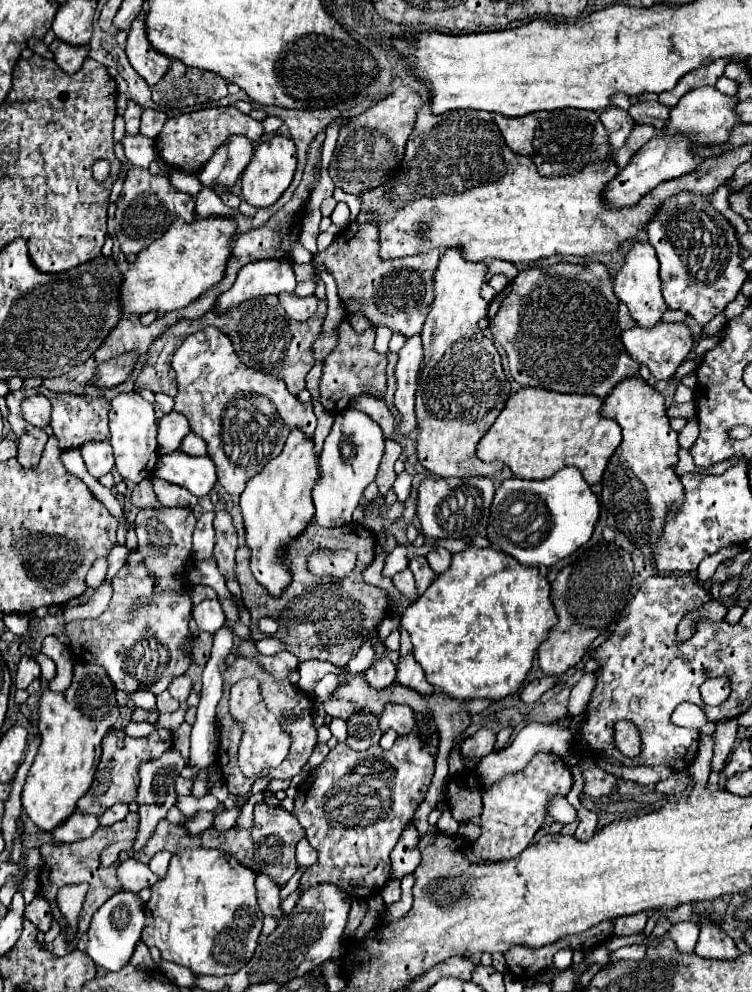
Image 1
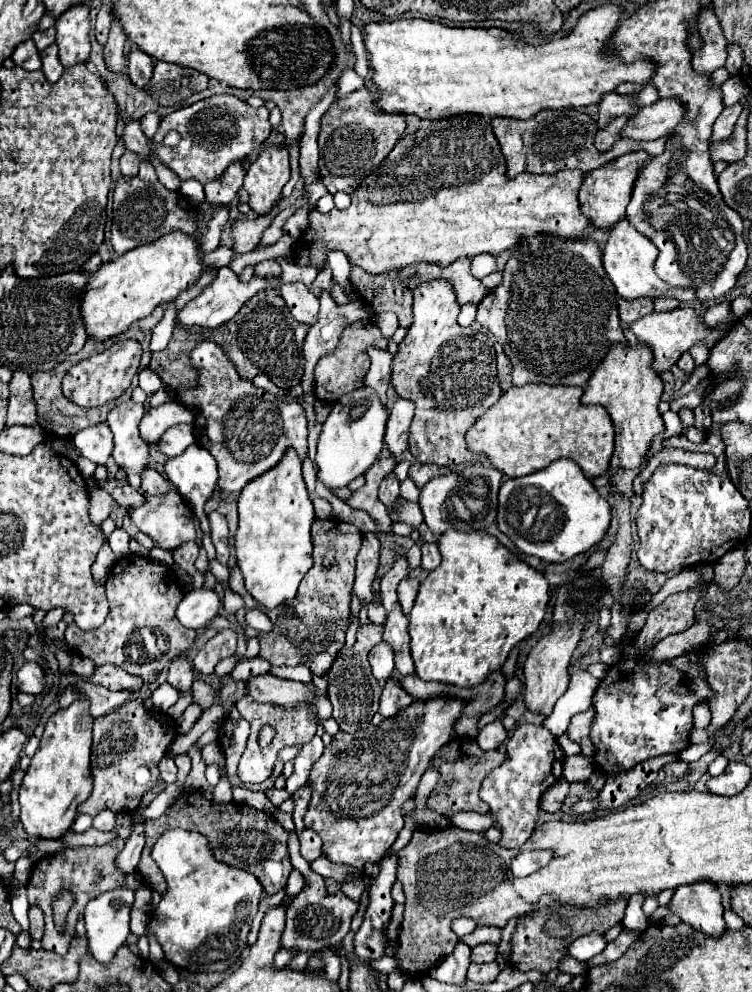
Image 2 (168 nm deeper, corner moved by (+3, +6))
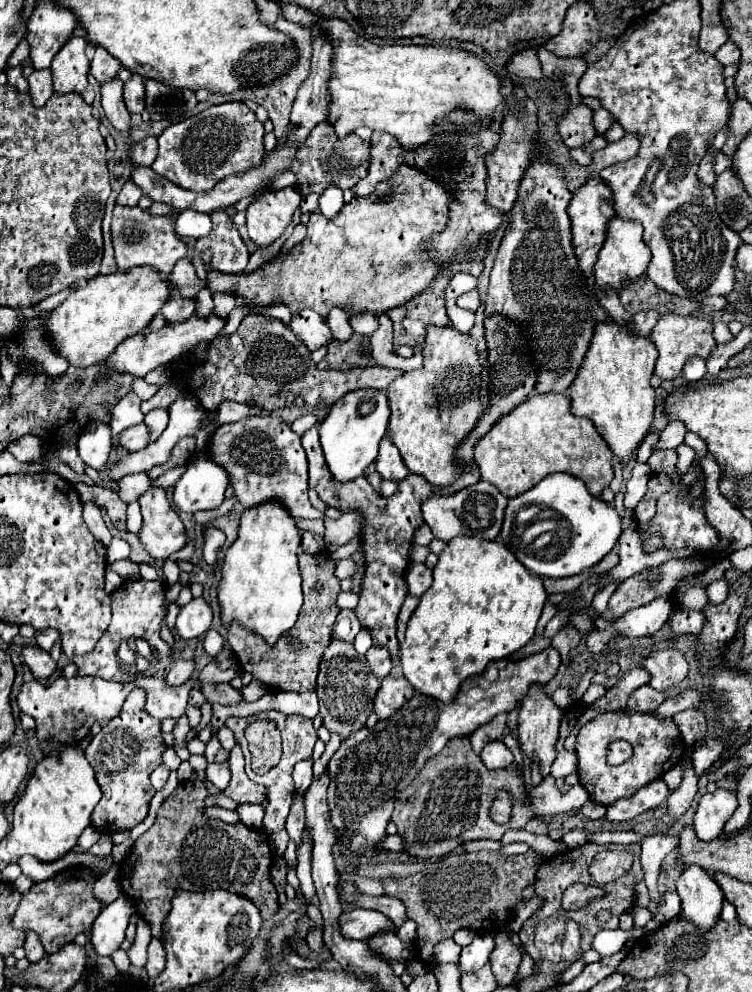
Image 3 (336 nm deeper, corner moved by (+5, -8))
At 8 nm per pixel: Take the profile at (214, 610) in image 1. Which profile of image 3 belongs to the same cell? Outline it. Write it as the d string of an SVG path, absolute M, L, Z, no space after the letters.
M194 598L186 606L180 608L178 614L178 636L182 640L200 638L210 630L212 624L212 608L204 598Z

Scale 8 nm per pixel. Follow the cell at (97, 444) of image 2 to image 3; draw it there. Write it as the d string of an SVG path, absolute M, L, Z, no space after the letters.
M90 424L88 430L82 432L78 440L78 454L84 460L86 466L92 466L94 470L102 470L108 462L108 454L112 450L110 442L110 426L106 424Z

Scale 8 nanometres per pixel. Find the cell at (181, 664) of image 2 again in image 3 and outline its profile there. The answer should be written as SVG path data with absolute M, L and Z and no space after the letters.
M176 660L176 662L172 664L168 676L166 676L166 682L168 682L170 686L180 686L180 684L184 684L184 682L192 676L192 672L194 672L194 662Z

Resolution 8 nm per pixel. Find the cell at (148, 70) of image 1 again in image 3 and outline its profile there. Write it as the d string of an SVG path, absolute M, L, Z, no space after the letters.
M132 74L132 78L124 84L124 102L130 114L142 114L144 110L144 78L140 74Z

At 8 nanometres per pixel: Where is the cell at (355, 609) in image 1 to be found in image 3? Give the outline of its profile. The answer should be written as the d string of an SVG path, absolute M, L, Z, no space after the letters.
M326 550L318 554L300 552L298 560L302 570L304 604L298 622L292 630L288 630L288 634L284 634L284 638L280 638L280 642L276 642L276 646L264 644L258 634L244 630L244 626L238 626L238 622L232 622L232 626L228 628L228 644L236 654L242 670L250 672L254 680L262 680L268 688L282 692L308 692L316 688L320 658L324 656L324 648L328 648L328 642L332 642L332 626L336 622L336 616L340 614L340 608L336 604L336 598L340 594L340 580L334 574L336 560L332 560Z

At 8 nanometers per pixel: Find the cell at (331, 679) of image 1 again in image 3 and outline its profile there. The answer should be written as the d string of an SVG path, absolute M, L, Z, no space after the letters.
M252 680L248 686L242 686L244 700L248 700L248 702L254 702L254 700L262 698L266 692L268 692L268 686L262 684L260 680Z

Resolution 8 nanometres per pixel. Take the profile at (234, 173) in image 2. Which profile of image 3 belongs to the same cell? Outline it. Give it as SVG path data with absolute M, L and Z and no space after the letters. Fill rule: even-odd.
M210 212L212 214L212 234L208 238L196 240L194 250L188 254L192 264L196 266L198 278L206 280L206 270L218 270L224 274L242 274L248 264L248 248L242 242L238 230L230 222L226 212ZM202 252L210 252L210 262L204 264Z

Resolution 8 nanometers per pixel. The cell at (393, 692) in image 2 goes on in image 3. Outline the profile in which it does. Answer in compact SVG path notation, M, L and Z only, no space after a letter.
M386 676L380 684L380 690L374 698L374 712L378 714L378 718L388 718L392 716L396 710L400 710L410 698L412 698L414 690L412 686L408 686L408 680L404 676Z

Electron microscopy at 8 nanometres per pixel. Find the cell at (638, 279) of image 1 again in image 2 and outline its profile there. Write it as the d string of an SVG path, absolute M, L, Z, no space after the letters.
M622 218L618 224L614 224L614 228L610 230L610 238L602 250L602 264L604 270L608 274L608 278L612 280L616 292L626 298L626 300L634 300L638 296L648 296L648 298L666 298L666 296L674 297L680 302L693 301L696 299L695 290L687 287L673 288L666 286L662 280L658 280L656 272L654 272L654 262L658 258L658 248L640 232L636 232L636 228Z

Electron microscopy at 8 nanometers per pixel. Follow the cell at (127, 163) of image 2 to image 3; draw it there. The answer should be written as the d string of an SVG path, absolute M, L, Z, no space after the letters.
M128 180L124 186L122 186L122 192L118 194L118 204L124 204L124 206L136 206L138 200L140 200L140 188Z

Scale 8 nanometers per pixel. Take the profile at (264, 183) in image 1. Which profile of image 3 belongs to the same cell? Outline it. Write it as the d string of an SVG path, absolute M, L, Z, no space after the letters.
M292 186L258 194L256 200L252 200L246 208L248 236L258 246L274 242L292 220L292 214L298 208L300 200L302 196Z

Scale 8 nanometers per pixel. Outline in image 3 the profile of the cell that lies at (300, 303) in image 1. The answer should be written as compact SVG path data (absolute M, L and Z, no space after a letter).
M308 308L292 314L290 330L308 346L308 350L316 350L322 344L332 340L332 332L330 332L328 324L320 318L320 314L316 314L314 310L308 310Z

